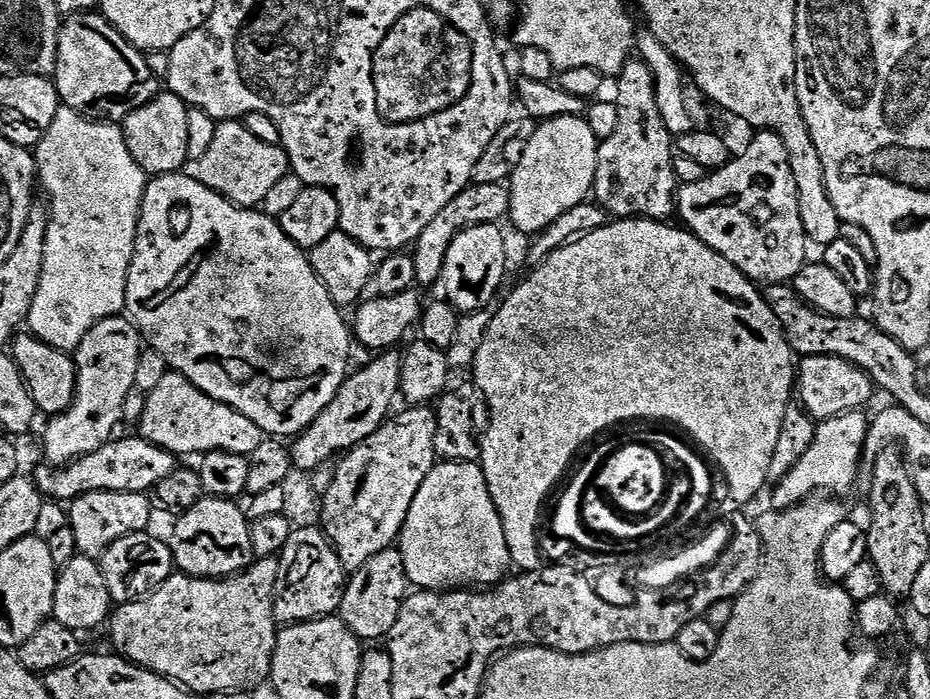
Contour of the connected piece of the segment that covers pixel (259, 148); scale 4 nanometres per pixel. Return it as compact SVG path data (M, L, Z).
M226 120L217 123L214 142L210 142L210 150L206 150L206 154L202 154L202 158L195 161L194 168L196 168L194 175L197 180L201 180L207 188L214 190L218 195L227 198L231 204L242 208L252 208L253 200L257 200L261 205L274 184L290 172L288 156L283 147L276 142L267 144L262 137L255 136L240 120Z

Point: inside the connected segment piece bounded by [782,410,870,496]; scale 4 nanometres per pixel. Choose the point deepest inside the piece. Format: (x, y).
(831, 462)

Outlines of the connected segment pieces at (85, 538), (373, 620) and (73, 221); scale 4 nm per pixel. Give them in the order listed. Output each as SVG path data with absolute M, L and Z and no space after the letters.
M91 492L78 496L70 504L70 527L74 530L76 551L82 556L103 557L114 542L143 533L151 516L154 516L153 505L142 492Z
M392 546L392 548L382 549L381 552L375 552L371 553L373 556L353 576L351 573L338 609L339 619L345 620L346 614L352 614L358 620L356 622L358 626L351 624L348 629L358 630L358 634L364 634L364 642L380 639L383 641L391 633L410 592L406 566L399 547Z
M61 107L59 114L54 118L50 130L42 138L42 142L37 144L34 149L36 158L36 170L39 183L44 183L44 188L48 191L48 196L52 199L52 221L48 224L48 233L44 236L44 261L40 264L38 279L36 282L36 293L32 299L32 305L28 311L26 321L31 335L35 336L42 344L49 348L55 348L58 352L75 353L79 348L82 338L98 322L108 320L111 316L121 315L125 311L124 299L126 298L126 282L128 281L128 267L132 261L132 254L136 242L136 223L140 220L140 203L144 197L144 188L148 185L149 177L138 161L130 154L127 142L124 140L124 129L116 122L101 122L93 120L73 108Z

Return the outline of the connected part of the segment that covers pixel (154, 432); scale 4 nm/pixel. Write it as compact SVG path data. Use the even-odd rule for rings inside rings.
M165 371L165 376L152 388L144 404L144 421L140 428L143 439L149 444L165 448L177 457L226 452L230 455L251 457L260 444L265 443L266 434L250 418L235 412L230 406L218 402L198 390L185 376Z

